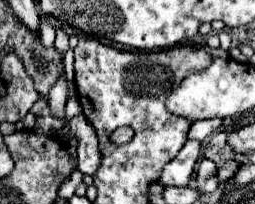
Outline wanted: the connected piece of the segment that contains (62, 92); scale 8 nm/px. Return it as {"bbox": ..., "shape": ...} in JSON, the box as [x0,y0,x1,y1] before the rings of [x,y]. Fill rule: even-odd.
{"bbox":[48,77,68,119],"shape":[[[62,77],[52,89],[50,89],[50,95],[48,95],[48,105],[50,105],[50,111],[54,113],[54,117],[58,119],[64,119],[64,113],[62,113],[62,107],[66,105],[66,97],[68,97],[68,85],[66,85],[66,77]]]}

